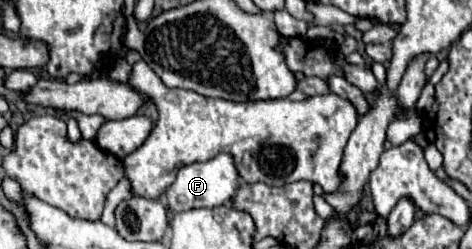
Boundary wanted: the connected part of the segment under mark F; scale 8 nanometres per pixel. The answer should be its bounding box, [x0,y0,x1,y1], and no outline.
[166,154,238,212]

